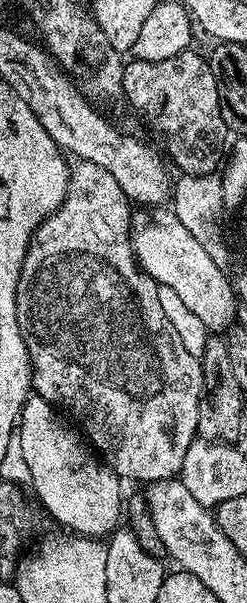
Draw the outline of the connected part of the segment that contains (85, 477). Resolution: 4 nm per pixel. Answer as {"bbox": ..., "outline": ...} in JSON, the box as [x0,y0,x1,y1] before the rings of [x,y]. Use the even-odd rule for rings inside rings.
{"bbox":[18,393,122,537],"outline":[[[35,393],[29,394],[20,410],[18,438],[22,445],[22,457],[26,457],[26,469],[30,469],[30,487],[36,490],[45,509],[58,522],[76,531],[74,533],[82,537],[111,536],[122,519],[122,480],[60,418],[61,412]]]}

